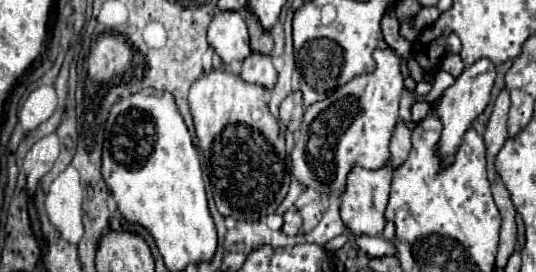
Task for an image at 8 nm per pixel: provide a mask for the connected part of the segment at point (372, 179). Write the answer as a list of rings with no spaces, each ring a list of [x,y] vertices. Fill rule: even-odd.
[[[355,166],[347,178],[347,188],[341,194],[341,218],[345,226],[355,234],[355,236],[379,236],[385,228],[385,206],[389,200],[389,190],[391,190],[391,178],[393,178],[393,168],[385,166],[381,170],[365,170],[361,166]]]

